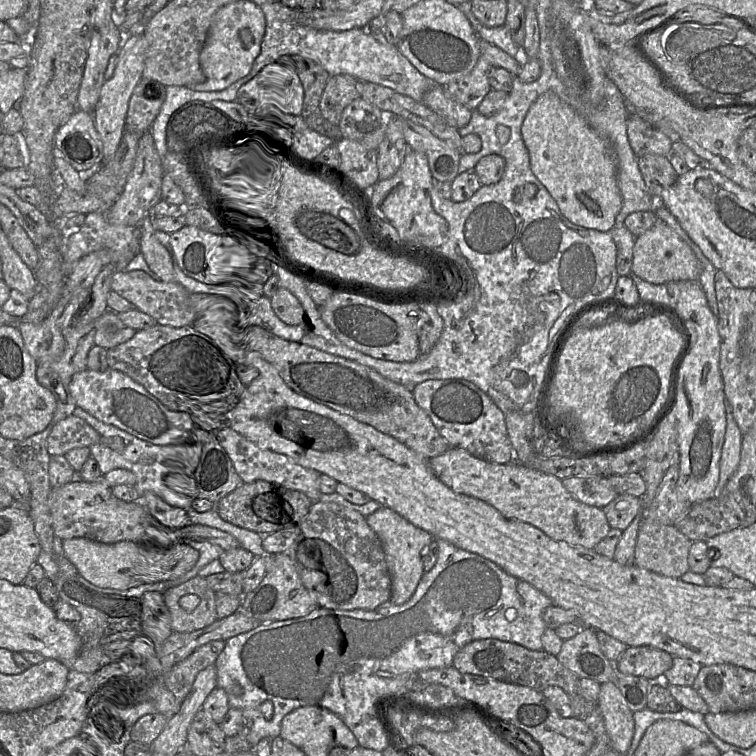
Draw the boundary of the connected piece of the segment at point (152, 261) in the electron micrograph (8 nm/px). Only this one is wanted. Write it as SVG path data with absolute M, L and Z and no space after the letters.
M154 215L145 217L140 228L140 252L145 261L163 282L176 282L169 251L156 239L153 226Z

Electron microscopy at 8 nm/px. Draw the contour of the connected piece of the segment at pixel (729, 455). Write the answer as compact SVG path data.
M726 399L726 419L727 426L725 439L721 451L720 474L716 487L716 494L721 491L729 478L738 468L741 458L742 433L733 417L732 407Z

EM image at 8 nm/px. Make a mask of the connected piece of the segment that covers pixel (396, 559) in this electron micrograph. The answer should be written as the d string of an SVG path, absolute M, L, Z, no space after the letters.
M382 506L365 518L369 527L380 540L386 556L387 567L391 577L390 601L396 605L403 604L413 595L425 572L422 561L424 550L435 538L387 507Z

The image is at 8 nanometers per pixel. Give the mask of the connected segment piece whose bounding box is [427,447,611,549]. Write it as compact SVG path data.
M449 447L444 453L427 459L427 464L456 493L480 499L506 518L529 523L554 540L593 549L611 529L603 510L574 498L563 486L562 479L520 462L497 464L462 448Z

